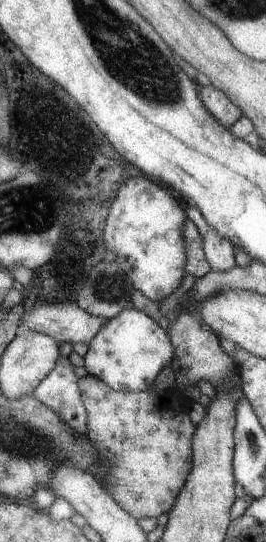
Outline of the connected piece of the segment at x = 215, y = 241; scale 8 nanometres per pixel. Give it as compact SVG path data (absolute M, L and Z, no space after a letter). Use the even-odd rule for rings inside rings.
M190 206L188 214L190 221L197 225L202 236L203 250L211 269L225 272L234 267L236 261L234 260L233 243L229 239L223 238L211 225L208 225L198 207Z

